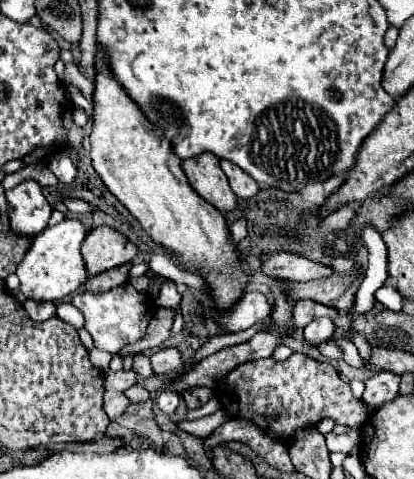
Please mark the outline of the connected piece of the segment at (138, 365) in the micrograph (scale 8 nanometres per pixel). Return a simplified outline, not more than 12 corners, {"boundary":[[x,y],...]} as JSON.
{"boundary":[[134,354],[132,370],[142,378],[152,376],[148,356]]}

